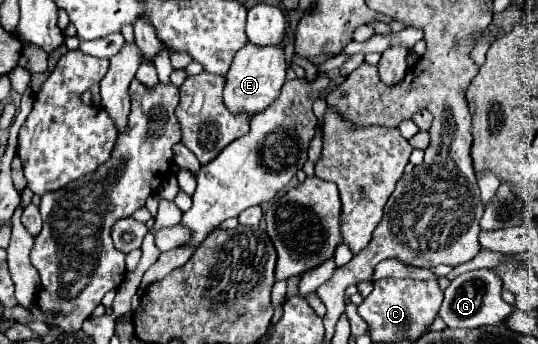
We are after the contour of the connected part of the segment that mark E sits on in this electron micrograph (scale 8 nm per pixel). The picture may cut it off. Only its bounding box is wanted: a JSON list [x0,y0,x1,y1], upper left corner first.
[223,44,285,114]

